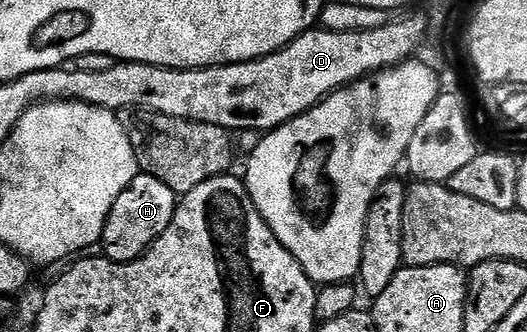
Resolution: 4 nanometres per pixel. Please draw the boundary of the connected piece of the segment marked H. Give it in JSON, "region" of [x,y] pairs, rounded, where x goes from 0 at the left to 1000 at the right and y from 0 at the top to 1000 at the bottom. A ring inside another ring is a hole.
{"region":[[[262,524],[249,560],[218,596],[218,620],[211,620],[211,645],[203,645],[190,729],[199,780],[222,795],[262,783],[304,717],[309,693],[324,681],[338,611],[338,581],[328,578],[324,560],[302,548],[302,536],[292,530]]]}

